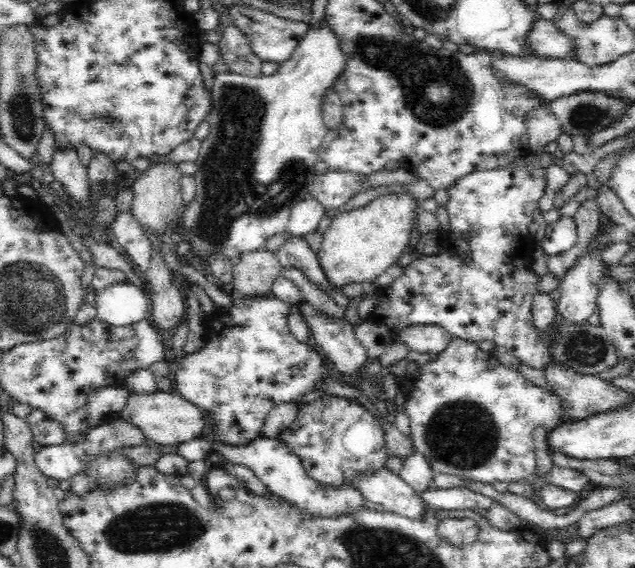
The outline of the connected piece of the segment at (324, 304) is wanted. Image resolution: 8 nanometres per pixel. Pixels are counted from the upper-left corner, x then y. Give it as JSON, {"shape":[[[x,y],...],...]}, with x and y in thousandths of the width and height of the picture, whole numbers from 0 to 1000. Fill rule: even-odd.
{"shape":[[[447,472],[444,484],[458,493],[471,509],[476,525],[482,525],[485,533],[502,549],[526,558],[542,555],[543,535],[531,535],[518,519],[520,511],[504,504],[504,500],[490,496],[469,472]]]}

